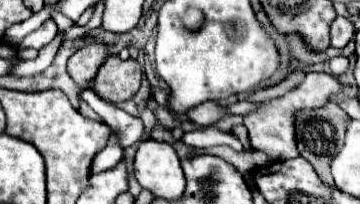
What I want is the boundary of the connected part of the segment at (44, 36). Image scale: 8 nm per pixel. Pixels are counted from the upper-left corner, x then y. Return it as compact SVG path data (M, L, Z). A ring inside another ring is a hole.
M46 21L40 29L32 31L30 35L26 35L26 37L22 39L22 43L18 45L18 49L20 49L20 47L34 47L34 49L42 49L42 47L46 47L46 45L56 37L56 33L58 33L56 23L54 23L54 21Z

